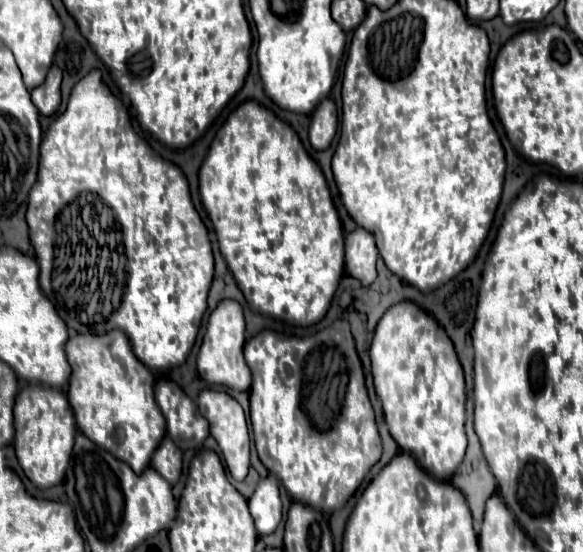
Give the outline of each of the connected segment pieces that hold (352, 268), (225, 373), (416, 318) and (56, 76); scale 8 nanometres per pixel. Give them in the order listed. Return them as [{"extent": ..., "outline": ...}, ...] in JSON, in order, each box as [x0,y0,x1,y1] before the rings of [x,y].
[{"extent":[344,227,376,285],"outline":[[[356,227],[344,237],[346,243],[346,271],[362,285],[370,285],[376,279],[376,243],[370,231]]]},{"extent":[198,299,250,389],"outline":[[[222,299],[216,309],[208,317],[206,333],[202,337],[202,351],[198,351],[198,373],[212,385],[228,385],[234,389],[248,389],[250,387],[250,369],[242,355],[244,345],[244,315],[240,305],[234,299]]]},{"extent":[370,301,466,481],"outline":[[[398,301],[390,305],[380,317],[372,345],[370,345],[370,361],[372,361],[372,377],[376,385],[376,393],[382,401],[384,417],[390,429],[390,435],[396,439],[402,451],[410,453],[422,469],[426,469],[432,477],[440,481],[448,481],[450,475],[462,463],[466,451],[466,433],[464,433],[464,411],[466,411],[466,381],[464,369],[454,349],[450,335],[446,329],[422,307],[414,301]]]},{"extent":[32,65,62,115],"outline":[[[52,65],[50,75],[46,75],[44,83],[32,91],[32,101],[42,115],[52,115],[58,109],[60,83],[62,83],[62,71],[58,71],[58,65]]]}]

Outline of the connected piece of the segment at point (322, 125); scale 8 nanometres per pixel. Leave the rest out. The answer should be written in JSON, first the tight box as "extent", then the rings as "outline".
{"extent":[308,99,338,149],"outline":[[[322,99],[322,103],[318,103],[318,111],[310,115],[308,137],[310,137],[312,147],[326,149],[336,135],[336,125],[338,125],[338,113],[336,113],[334,101]]]}

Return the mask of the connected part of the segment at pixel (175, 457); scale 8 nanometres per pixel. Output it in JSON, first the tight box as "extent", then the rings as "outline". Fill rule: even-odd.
{"extent":[152,437,182,483],"outline":[[[166,437],[162,439],[162,443],[158,445],[158,451],[154,451],[152,457],[152,467],[168,481],[168,483],[176,483],[182,471],[182,451],[176,447],[176,443]]]}

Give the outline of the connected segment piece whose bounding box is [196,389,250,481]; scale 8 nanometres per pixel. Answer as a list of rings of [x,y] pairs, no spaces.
[[[202,389],[198,393],[196,403],[198,403],[200,415],[210,423],[210,433],[216,439],[218,447],[222,449],[228,471],[232,473],[232,477],[236,481],[242,481],[248,473],[248,467],[250,467],[250,437],[248,437],[246,417],[244,417],[244,411],[242,411],[240,403],[222,389]]]

